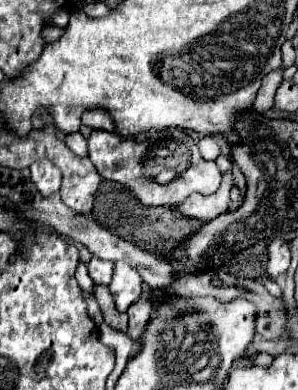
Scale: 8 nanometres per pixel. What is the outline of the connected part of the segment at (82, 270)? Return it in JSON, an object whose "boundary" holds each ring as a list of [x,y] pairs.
{"boundary":[[[81,259],[81,265],[77,265],[77,273],[75,273],[75,277],[77,277],[77,283],[79,283],[81,289],[85,289],[87,293],[93,293],[93,281],[89,279],[87,263],[85,263],[83,259]]]}

